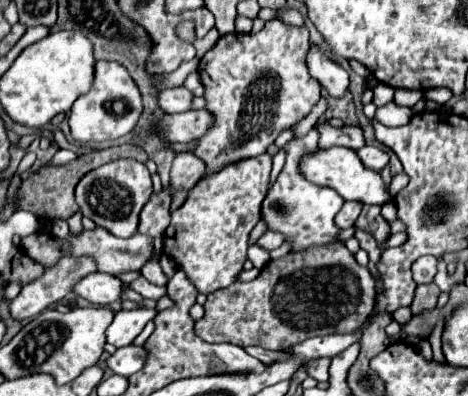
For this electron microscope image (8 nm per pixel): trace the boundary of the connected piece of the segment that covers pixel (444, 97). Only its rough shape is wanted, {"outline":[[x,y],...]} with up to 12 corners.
{"outline":[[447,88],[426,90],[424,96],[442,106],[451,99]]}

